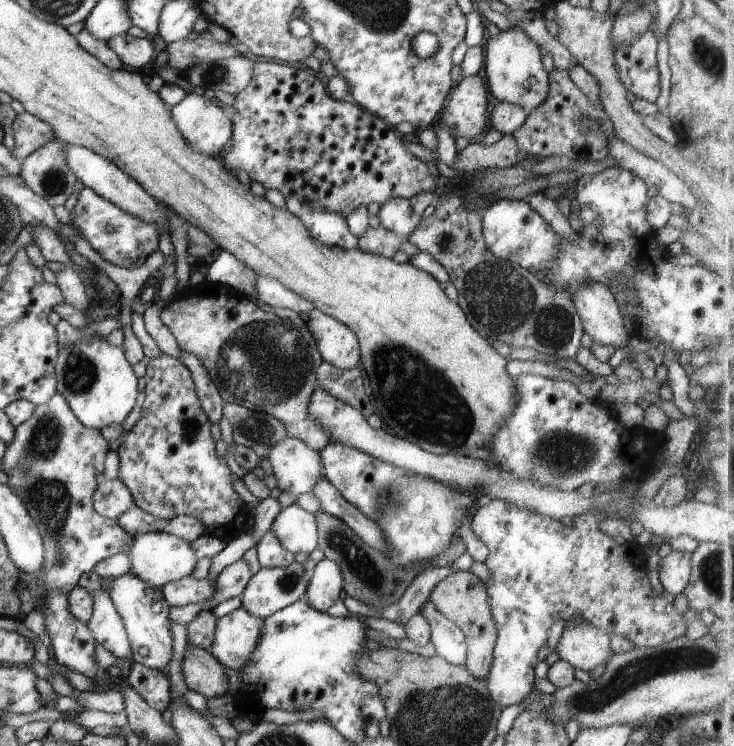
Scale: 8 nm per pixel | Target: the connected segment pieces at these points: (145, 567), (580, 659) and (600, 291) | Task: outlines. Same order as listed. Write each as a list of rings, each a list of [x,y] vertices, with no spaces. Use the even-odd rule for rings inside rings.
[[[140,533],[134,537],[127,552],[131,573],[155,587],[163,587],[170,581],[177,581],[191,574],[200,559],[192,543],[168,533]]]
[[[589,622],[575,623],[575,625],[568,623],[554,651],[556,651],[561,661],[566,661],[575,669],[586,672],[590,672],[598,664],[605,663],[608,665],[609,656],[613,654],[610,647],[609,634],[605,633],[602,628],[597,628]]]
[[[603,282],[582,283],[575,290],[573,303],[583,330],[592,340],[615,349],[626,347],[633,333],[624,328],[619,302]]]

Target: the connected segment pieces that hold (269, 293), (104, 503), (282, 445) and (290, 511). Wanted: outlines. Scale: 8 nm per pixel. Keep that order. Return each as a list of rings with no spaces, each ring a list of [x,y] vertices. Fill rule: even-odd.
[[[257,275],[256,292],[258,299],[273,307],[290,308],[298,314],[308,314],[315,306],[296,294],[293,290],[288,290],[283,283],[275,278],[266,278]]]
[[[120,479],[107,480],[97,485],[93,494],[94,510],[113,521],[135,505],[131,490]]]
[[[294,437],[274,443],[266,456],[272,465],[272,474],[281,492],[299,497],[311,492],[315,482],[323,476],[323,464],[319,451]]]
[[[293,504],[282,509],[271,524],[271,531],[291,553],[310,555],[318,544],[316,517]]]

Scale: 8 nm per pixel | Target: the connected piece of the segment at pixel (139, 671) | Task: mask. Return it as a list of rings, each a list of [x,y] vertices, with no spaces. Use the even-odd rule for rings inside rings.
[[[134,663],[127,678],[129,686],[133,687],[153,709],[163,710],[172,701],[169,678],[162,671]]]

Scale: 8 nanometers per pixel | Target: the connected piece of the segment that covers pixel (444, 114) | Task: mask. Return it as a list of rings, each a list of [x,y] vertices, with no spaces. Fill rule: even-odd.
[[[477,74],[462,78],[450,91],[448,105],[438,116],[449,128],[450,134],[457,139],[462,136],[472,140],[480,136],[488,124],[488,92]]]

